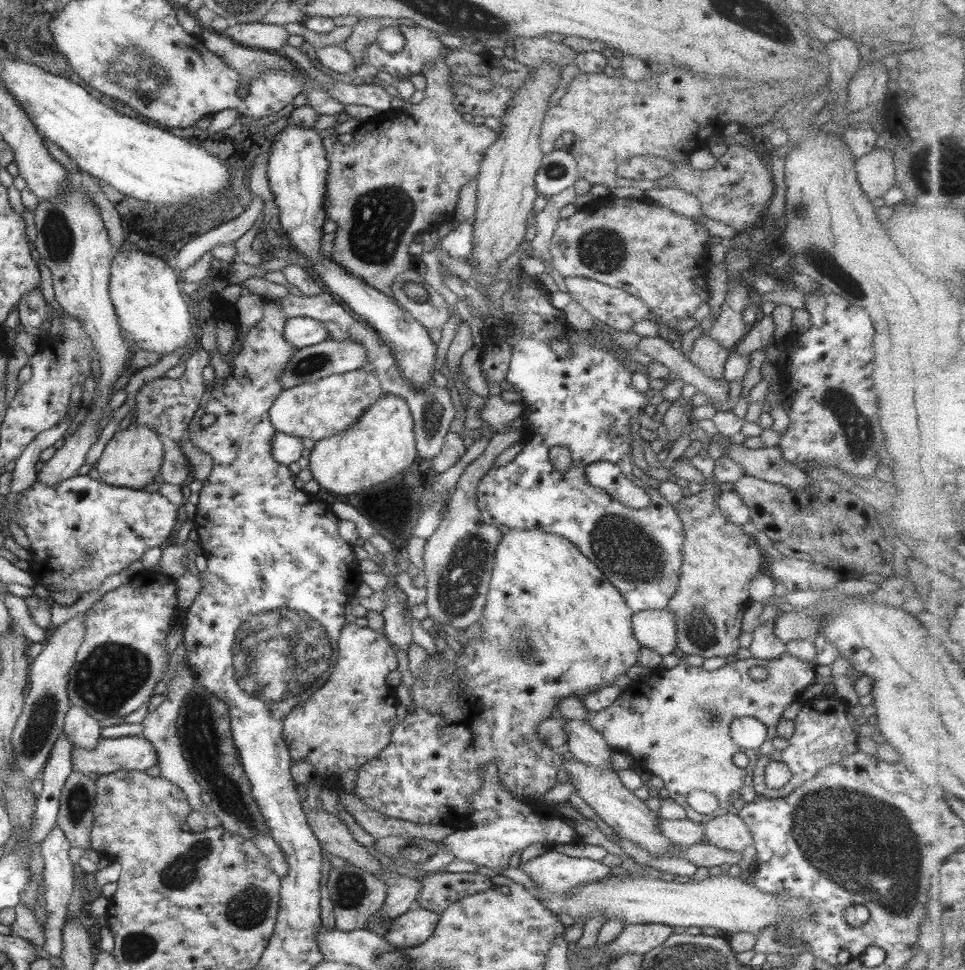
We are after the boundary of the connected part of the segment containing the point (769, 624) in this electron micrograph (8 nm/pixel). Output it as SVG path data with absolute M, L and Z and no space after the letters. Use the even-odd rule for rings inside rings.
M769 620L758 625L752 635L749 646L752 657L762 660L774 660L787 652L786 645L774 634L775 621Z

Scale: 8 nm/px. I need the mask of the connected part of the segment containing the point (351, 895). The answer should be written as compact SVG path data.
M351 862L330 870L326 888L334 906L335 927L344 932L364 929L370 916L379 912L387 897L385 882L362 868L356 868Z

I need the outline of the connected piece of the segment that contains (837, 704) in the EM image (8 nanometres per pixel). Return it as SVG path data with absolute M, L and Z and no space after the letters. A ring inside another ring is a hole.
M823 693L803 702L803 707L800 708L800 712L793 720L795 731L788 740L790 742L788 747L784 748L784 750L774 750L767 757L760 754L758 760L756 760L756 766L751 773L754 777L753 786L756 793L766 798L788 796L794 792L794 789L816 777L820 769L827 765L840 763L846 757L860 752L858 750L859 724L856 718L850 715L850 706L836 694L826 695ZM768 762L786 764L792 773L790 783L786 784L782 789L768 789L764 783L764 770L766 770Z

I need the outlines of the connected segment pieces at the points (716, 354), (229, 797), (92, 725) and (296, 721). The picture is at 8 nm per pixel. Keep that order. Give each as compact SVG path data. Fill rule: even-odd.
M703 333L696 338L690 349L689 359L713 379L723 378L724 363L728 360L732 350L724 348L724 345L712 340L708 333Z
M195 682L194 688L188 691L182 700L182 706L178 711L178 738L180 738L180 746L184 759L188 764L188 769L192 772L194 780L202 786L203 792L210 795L209 810L216 816L222 827L226 830L242 835L246 839L250 839L256 834L269 834L269 828L266 827L266 820L260 813L256 800L253 798L250 781L246 777L240 754L235 748L231 734L231 718L228 707L223 700L215 697L212 692L206 690L202 685Z
M71 705L66 713L63 732L76 749L96 749L98 741L102 738L102 729L98 721L86 714L83 708Z
M348 621L338 637L338 652L334 656L334 666L330 678L312 693L302 704L295 706L283 720L284 741L288 745L293 764L300 760L309 760L316 770L315 779L322 779L324 784L332 782L334 776L349 770L358 771L369 760L378 756L391 740L391 729L400 721L396 717L398 699L395 688L386 684L386 676L396 670L396 653L388 644L383 632L362 628Z

